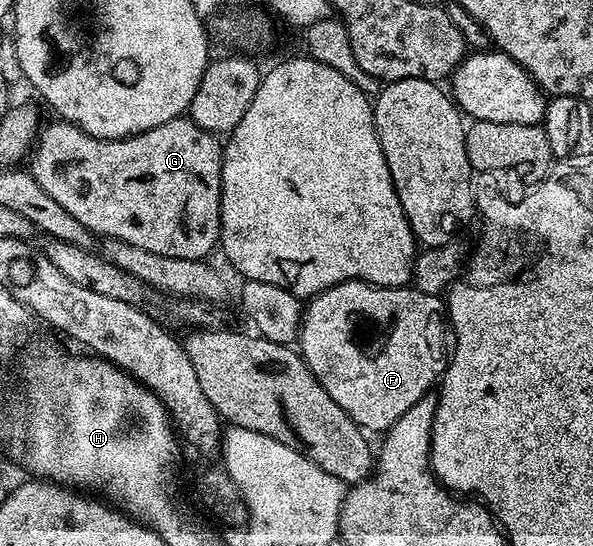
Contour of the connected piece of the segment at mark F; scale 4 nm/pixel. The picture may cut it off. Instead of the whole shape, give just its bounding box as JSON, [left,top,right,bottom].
[298,282,450,432]

